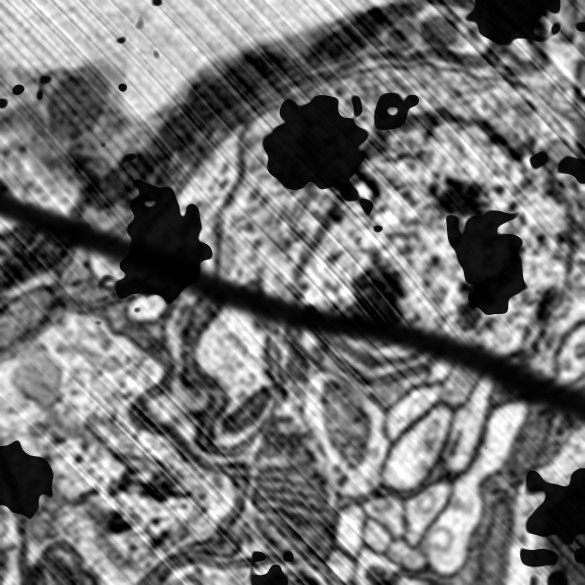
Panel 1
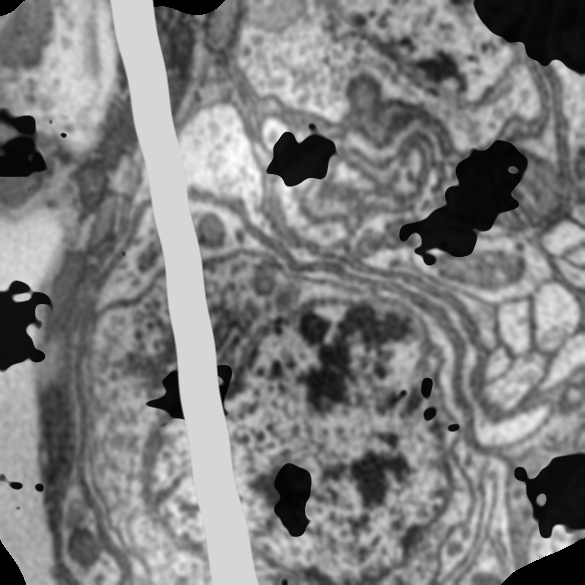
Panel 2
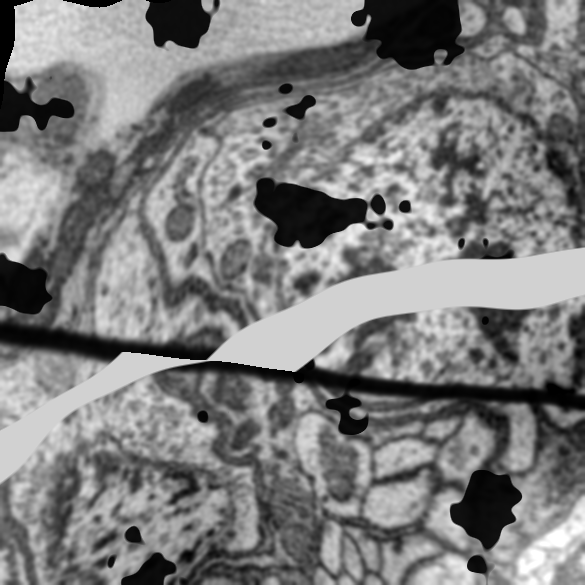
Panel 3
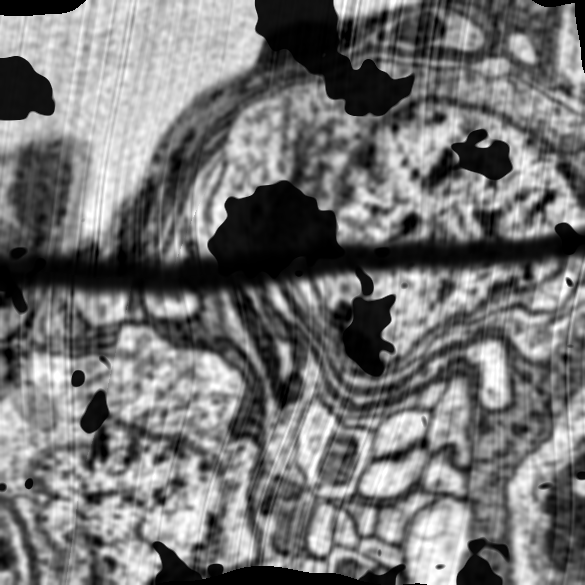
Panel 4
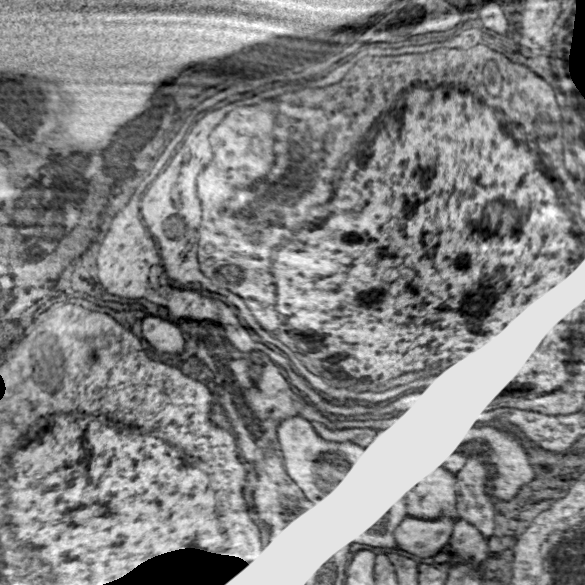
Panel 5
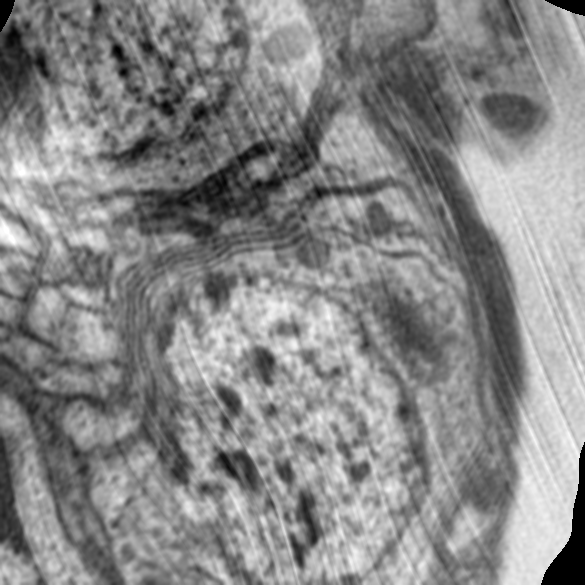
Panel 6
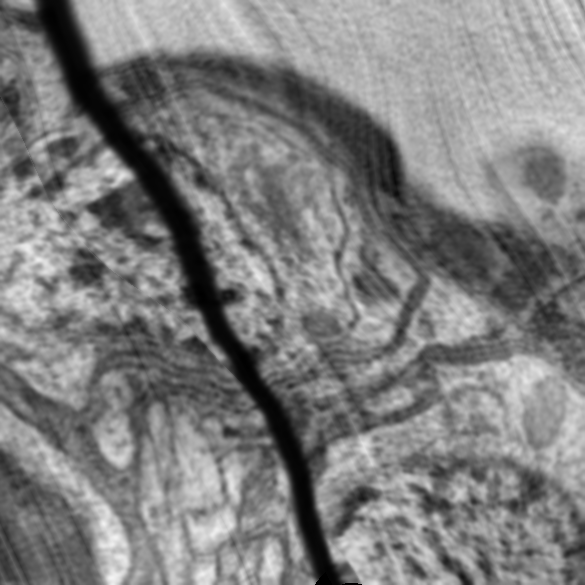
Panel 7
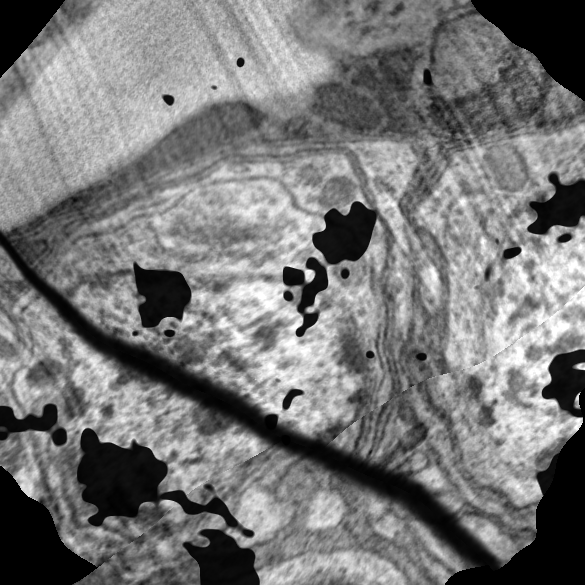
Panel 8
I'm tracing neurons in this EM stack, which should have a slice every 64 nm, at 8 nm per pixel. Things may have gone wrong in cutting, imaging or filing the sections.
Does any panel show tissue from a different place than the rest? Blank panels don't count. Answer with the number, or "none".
none

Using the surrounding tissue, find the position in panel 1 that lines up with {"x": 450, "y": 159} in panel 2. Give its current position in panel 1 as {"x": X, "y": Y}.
{"x": 245, "y": 460}

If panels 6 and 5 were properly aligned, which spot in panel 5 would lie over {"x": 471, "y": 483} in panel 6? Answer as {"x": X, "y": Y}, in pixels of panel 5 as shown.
{"x": 400, "y": 45}

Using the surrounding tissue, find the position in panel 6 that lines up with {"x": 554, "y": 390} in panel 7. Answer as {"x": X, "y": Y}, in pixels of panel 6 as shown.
{"x": 302, "y": 42}

